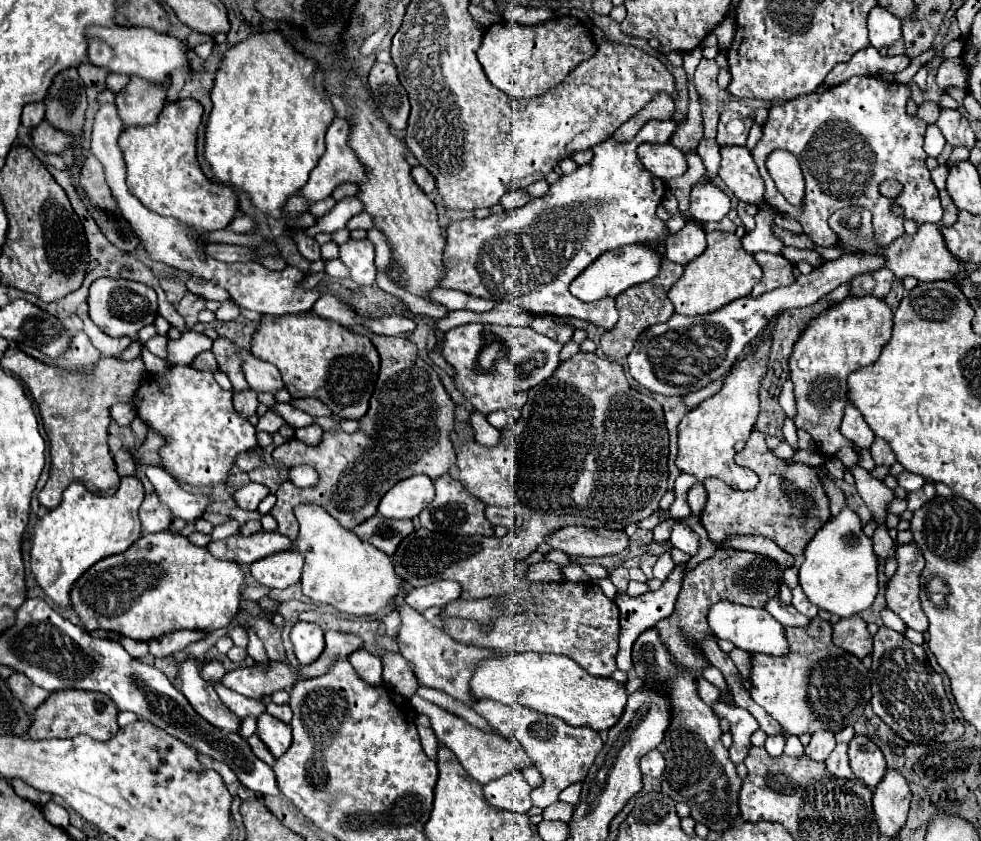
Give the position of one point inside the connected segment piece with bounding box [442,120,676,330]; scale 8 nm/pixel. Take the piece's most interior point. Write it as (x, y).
(529, 256)

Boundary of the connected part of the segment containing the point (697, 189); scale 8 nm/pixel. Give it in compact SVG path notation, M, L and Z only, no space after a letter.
M710 180L698 182L690 190L690 214L696 220L722 220L730 210L730 198Z

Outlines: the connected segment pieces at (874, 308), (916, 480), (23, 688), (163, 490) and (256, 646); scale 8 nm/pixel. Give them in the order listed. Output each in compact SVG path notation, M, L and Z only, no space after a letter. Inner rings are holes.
M844 298L840 304L816 316L794 344L788 364L798 410L794 424L806 430L816 442L818 452L828 458L836 456L844 446L854 448L840 432L842 410L848 404L848 376L878 360L892 334L892 316L892 310L880 298Z
M904 470L900 476L898 476L898 484L906 490L906 492L914 492L914 490L920 490L924 486L924 478L918 476L918 474L912 474L908 470Z
M14 672L12 676L6 678L6 684L10 686L10 692L14 694L14 698L18 698L24 706L26 706L26 714L32 714L48 696L50 692L34 686L24 674Z
M148 464L144 468L148 480L154 480L154 490L158 494L158 500L172 512L174 518L182 518L186 522L198 520L206 506L208 506L208 498L202 494L194 494L184 490L172 474L166 474L166 470ZM162 480L162 482L160 482Z
M246 626L246 630L249 638L247 646L248 655L255 661L256 664L267 664L269 659L261 640L258 636L256 636L255 632L251 628L248 628L248 626Z

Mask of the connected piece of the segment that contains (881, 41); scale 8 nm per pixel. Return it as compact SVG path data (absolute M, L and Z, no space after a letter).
M876 6L868 16L868 30L870 30L870 44L880 48L890 48L902 38L902 22L892 16L888 10Z

